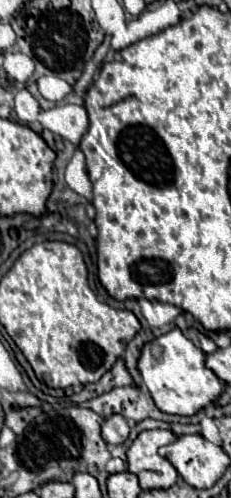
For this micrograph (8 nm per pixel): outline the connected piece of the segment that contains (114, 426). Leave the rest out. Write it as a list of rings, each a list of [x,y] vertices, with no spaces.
[[[111,415],[103,423],[103,439],[111,445],[121,445],[129,437],[129,423],[121,415]]]

